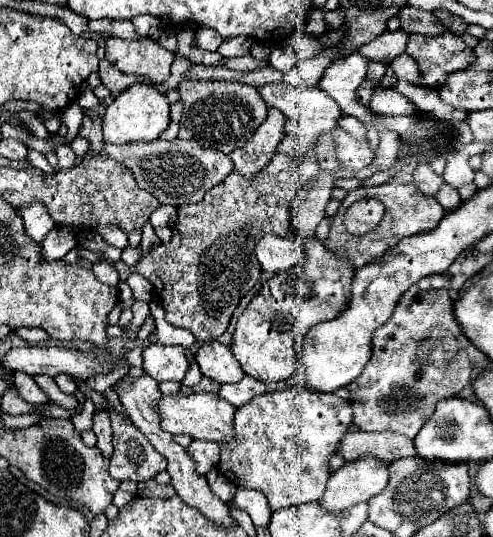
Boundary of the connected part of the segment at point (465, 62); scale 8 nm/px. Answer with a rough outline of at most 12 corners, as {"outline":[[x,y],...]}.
{"outline":[[449,30],[439,38],[409,34],[407,54],[421,84],[443,84],[473,62],[473,50]]}

